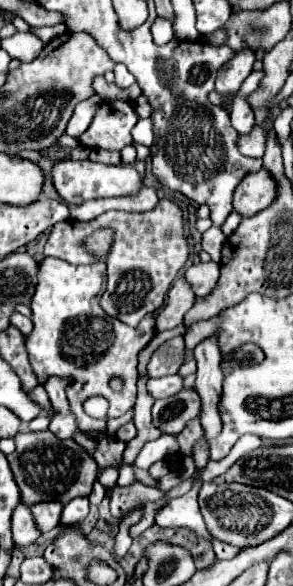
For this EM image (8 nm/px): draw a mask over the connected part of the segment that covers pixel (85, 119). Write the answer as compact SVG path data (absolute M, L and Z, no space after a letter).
M92 95L90 99L78 103L76 109L74 109L72 119L68 121L66 135L80 137L90 127L90 123L92 123L92 119L94 119L94 115L96 115L96 111L98 111L100 105L102 105L102 99L98 95Z

